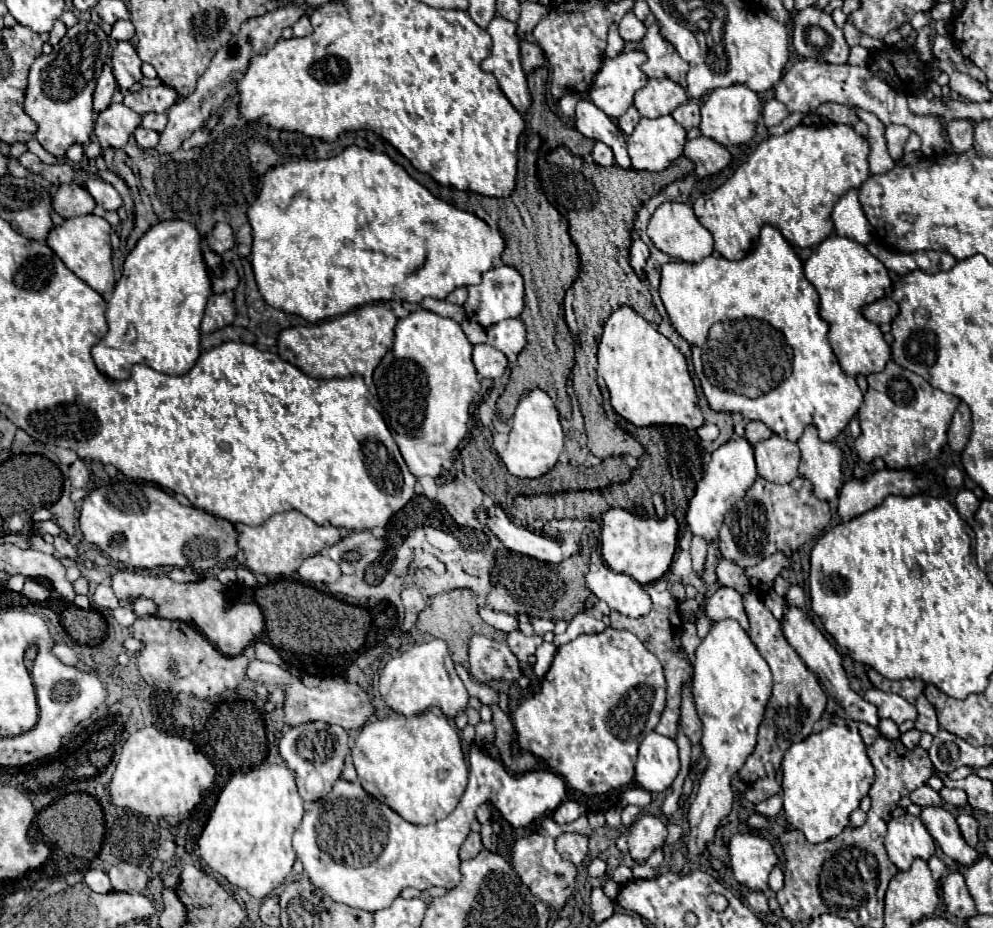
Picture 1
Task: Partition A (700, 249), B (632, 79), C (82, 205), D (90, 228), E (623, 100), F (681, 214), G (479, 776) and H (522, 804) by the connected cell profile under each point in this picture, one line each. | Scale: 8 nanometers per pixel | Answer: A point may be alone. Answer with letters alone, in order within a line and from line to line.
A F
B E
C
D
G H

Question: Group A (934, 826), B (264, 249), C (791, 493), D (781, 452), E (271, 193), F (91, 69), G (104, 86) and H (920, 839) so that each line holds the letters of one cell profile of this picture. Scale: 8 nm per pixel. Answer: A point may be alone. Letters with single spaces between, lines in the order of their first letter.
A
B E
C
D
F
G
H

